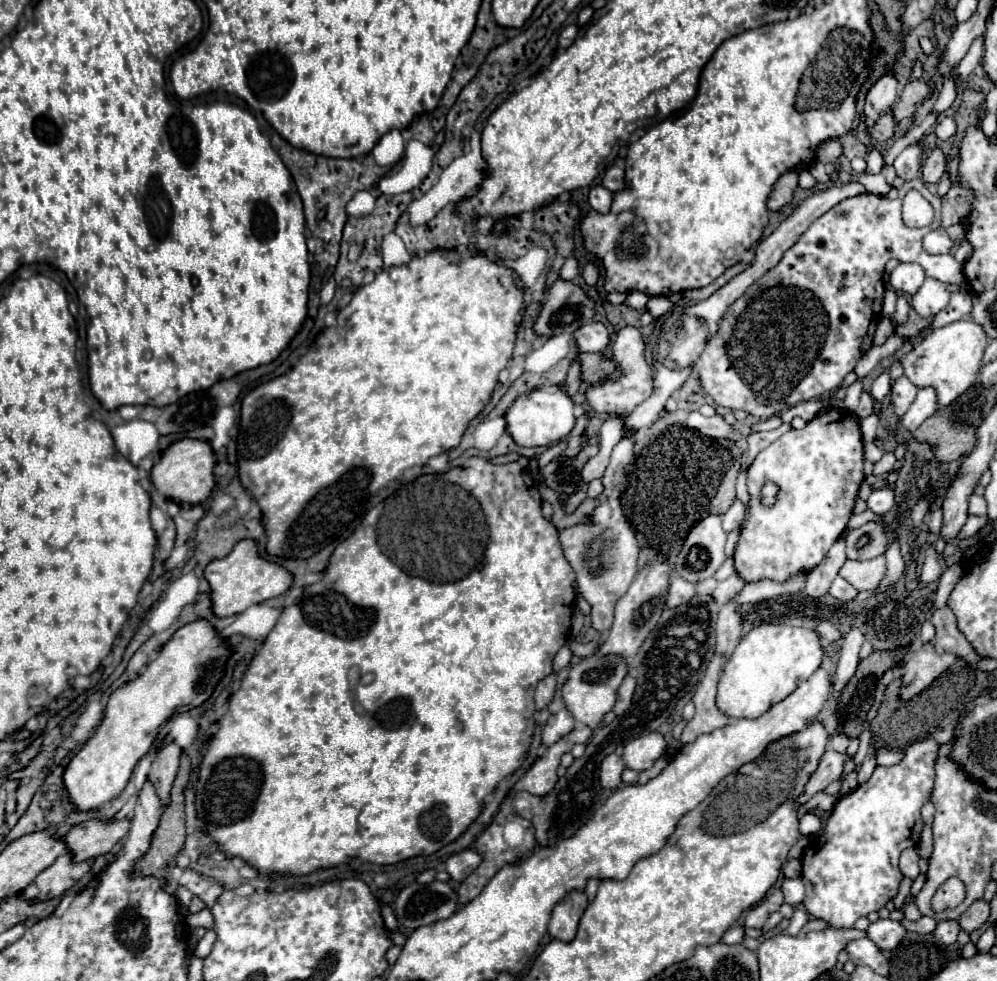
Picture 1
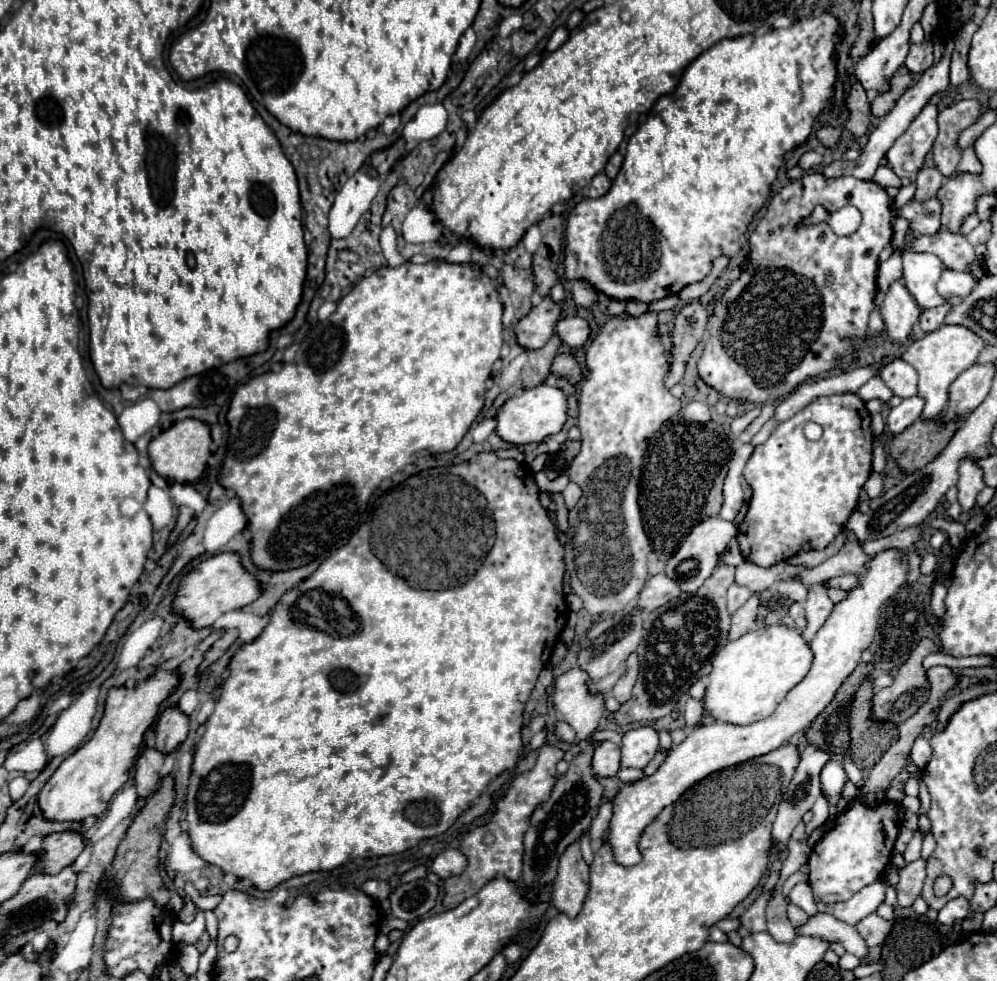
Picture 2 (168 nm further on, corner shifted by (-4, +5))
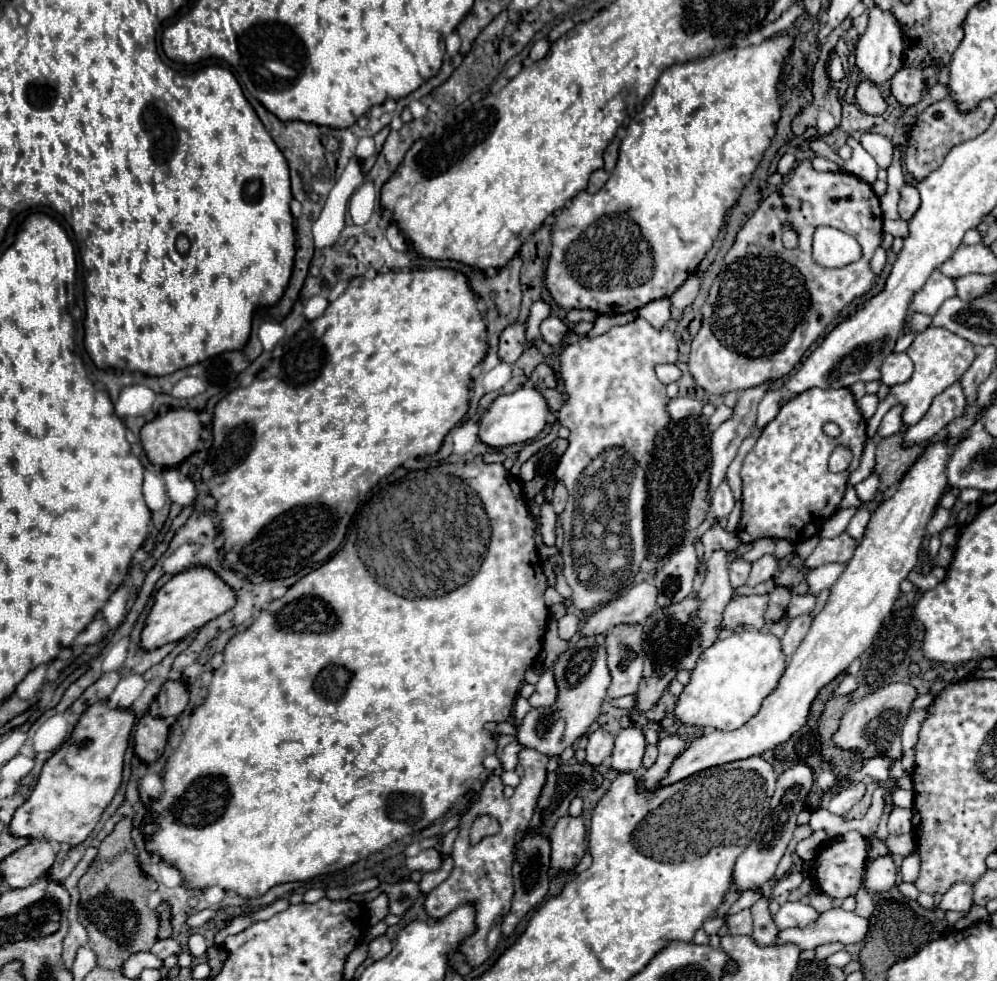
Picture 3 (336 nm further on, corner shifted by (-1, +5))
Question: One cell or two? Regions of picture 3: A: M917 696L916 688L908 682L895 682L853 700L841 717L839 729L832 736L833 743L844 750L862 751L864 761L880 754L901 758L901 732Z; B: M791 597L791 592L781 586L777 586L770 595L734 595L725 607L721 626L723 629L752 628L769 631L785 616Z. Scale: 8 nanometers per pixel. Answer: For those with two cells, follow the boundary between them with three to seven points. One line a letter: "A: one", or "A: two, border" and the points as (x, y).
A: one
B: two, border (769, 595), (763, 613), (763, 626), (765, 629)

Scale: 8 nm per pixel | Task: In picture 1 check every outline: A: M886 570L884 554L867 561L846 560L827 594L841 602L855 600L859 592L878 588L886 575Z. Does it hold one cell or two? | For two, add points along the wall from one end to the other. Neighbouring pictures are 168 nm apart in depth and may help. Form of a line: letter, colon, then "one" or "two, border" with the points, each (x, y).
A: two, border (839, 575), (849, 582), (859, 591)

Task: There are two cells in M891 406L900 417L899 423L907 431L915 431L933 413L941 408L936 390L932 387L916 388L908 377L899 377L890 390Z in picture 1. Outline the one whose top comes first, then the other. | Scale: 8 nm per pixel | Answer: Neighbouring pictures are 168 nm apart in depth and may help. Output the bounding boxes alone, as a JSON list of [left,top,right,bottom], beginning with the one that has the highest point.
[[891,377,919,417],[899,387,941,432]]

